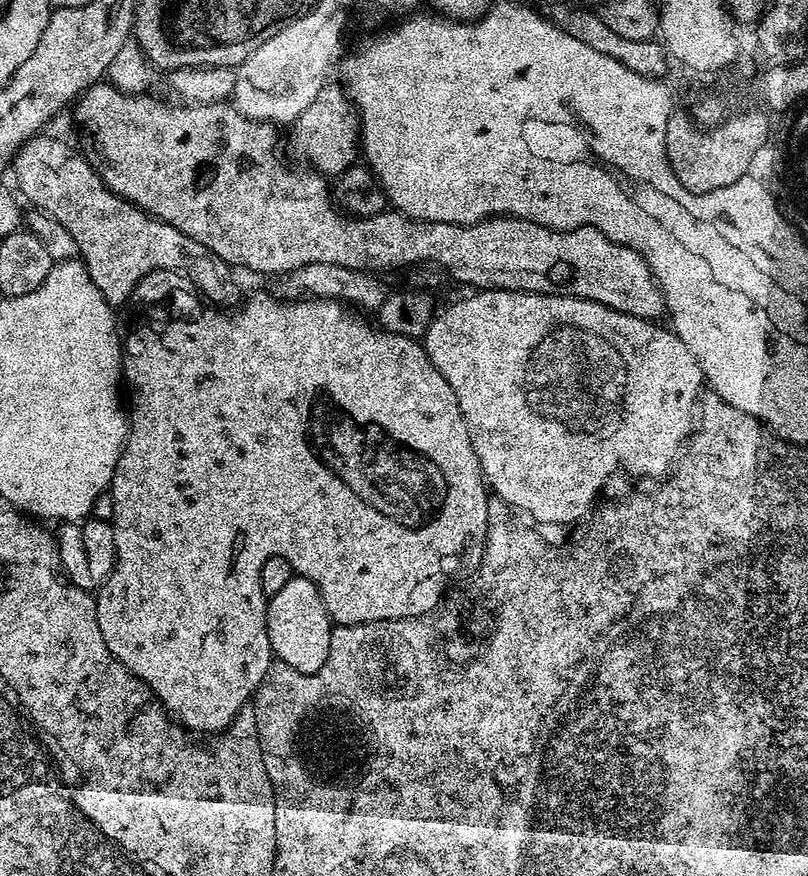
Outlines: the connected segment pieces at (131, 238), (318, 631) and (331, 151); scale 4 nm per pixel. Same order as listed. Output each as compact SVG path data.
M37 134L20 145L20 151L11 161L10 172L16 175L16 184L20 187L19 195L21 197L24 195L32 203L33 209L52 216L58 222L62 222L62 226L66 226L67 232L74 237L79 259L84 261L94 286L98 286L106 303L113 306L127 305L131 301L134 286L138 286L138 282L146 278L146 274L163 268L181 277L188 276L189 282L205 296L201 297L209 305L221 310L232 310L241 303L242 295L240 296L240 288L236 285L237 273L233 265L215 256L210 249L202 246L202 242L194 242L194 238L182 234L182 230L174 230L174 226L155 220L149 212L142 211L137 204L123 200L118 194L111 192L106 182L102 182L100 175L77 149L76 153L66 141L44 135Z
M295 574L278 590L278 594L267 597L266 630L273 657L286 666L294 666L302 674L314 674L322 670L326 654L330 654L330 638L333 622L320 597L318 586L305 576Z
M325 83L317 98L311 102L301 116L290 125L292 131L292 152L305 156L315 171L328 178L335 178L349 166L357 163L360 143L360 117L348 99L348 93L339 83Z

